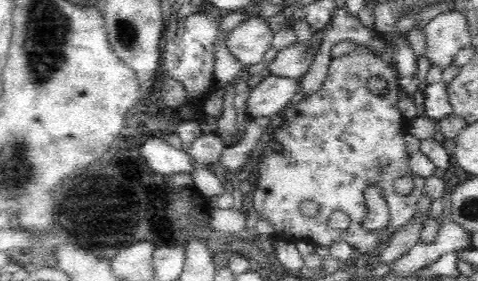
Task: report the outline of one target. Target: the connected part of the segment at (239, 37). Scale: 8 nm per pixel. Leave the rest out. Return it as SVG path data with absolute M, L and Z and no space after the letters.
M249 16L228 33L226 43L231 55L242 65L257 65L272 48L274 37L271 26L263 16Z

